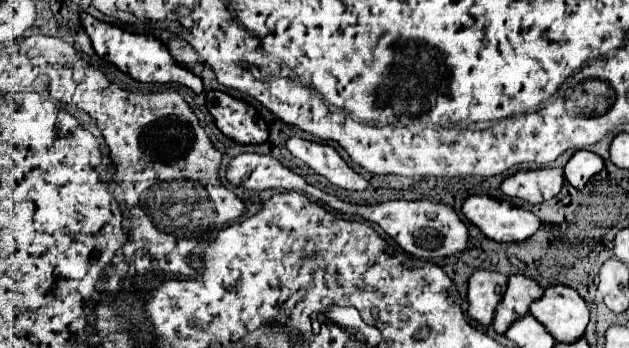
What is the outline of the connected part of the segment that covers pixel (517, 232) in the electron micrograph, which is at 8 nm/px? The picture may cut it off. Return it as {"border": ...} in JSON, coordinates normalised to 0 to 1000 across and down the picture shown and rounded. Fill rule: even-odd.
{"border":[[[774,560],[746,566],[733,606],[777,687],[793,698],[838,693],[863,652],[863,635],[857,635],[844,606]]]}

